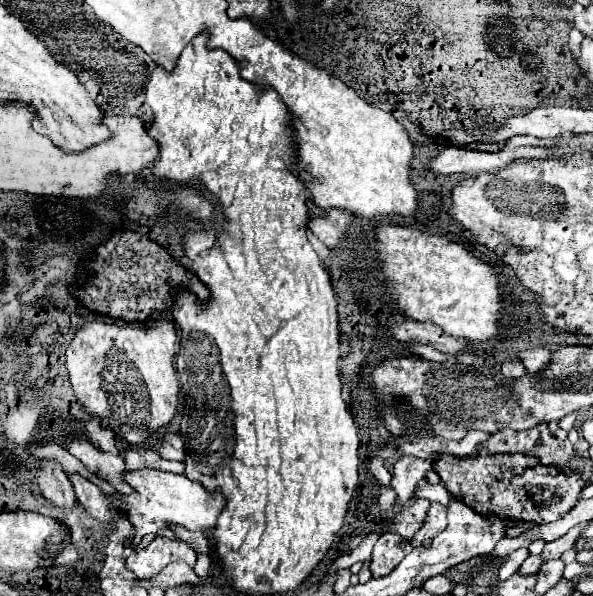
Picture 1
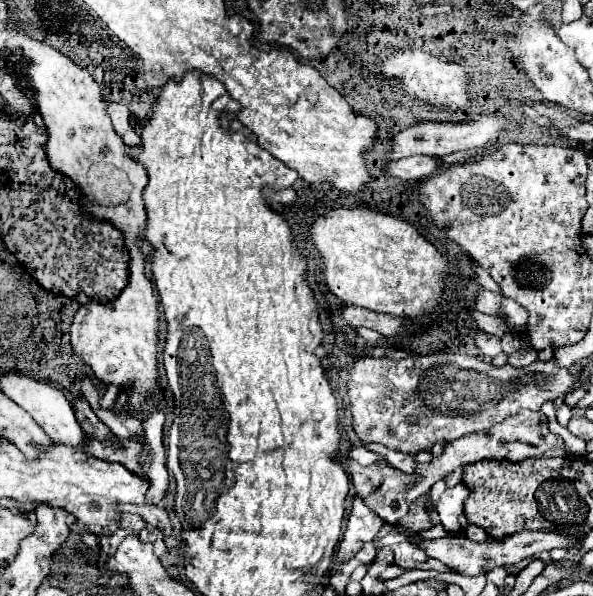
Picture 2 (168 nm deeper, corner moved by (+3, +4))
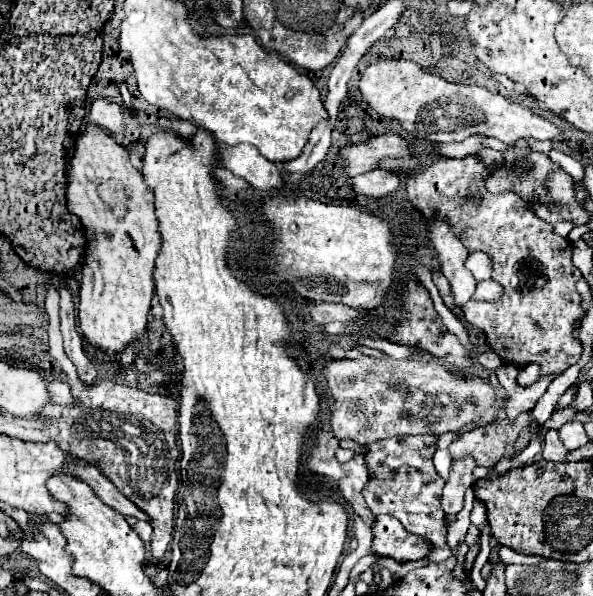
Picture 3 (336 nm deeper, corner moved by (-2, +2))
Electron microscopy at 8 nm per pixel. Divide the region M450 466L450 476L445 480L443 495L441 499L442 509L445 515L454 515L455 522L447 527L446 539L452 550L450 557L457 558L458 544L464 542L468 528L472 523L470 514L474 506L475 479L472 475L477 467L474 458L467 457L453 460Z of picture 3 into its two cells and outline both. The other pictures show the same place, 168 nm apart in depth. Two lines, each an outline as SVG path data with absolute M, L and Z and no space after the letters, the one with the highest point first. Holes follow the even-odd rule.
M467 457L460 460L453 460L450 466L450 476L445 480L443 495L441 499L442 509L445 515L456 515L462 510L464 494L471 486L475 485L472 475L477 467L474 458Z
M473 485L468 488L464 494L465 498L462 510L455 515L455 522L449 524L447 527L446 539L451 548L450 550L452 550L450 557L448 558L449 560L452 558L457 558L458 544L464 542L468 528L472 523L470 521L470 514L474 506L474 497L476 497L475 491L473 490L474 487L475 486Z

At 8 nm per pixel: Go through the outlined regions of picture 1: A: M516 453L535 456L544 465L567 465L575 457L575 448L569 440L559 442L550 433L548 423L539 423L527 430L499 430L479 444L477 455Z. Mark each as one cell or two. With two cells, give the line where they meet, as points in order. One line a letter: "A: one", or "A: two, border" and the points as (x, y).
A: one

